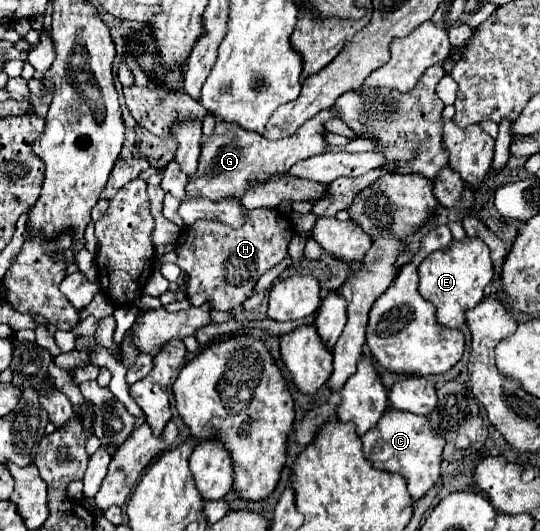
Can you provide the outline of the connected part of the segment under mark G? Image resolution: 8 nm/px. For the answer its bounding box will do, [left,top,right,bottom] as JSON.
[185,109,337,201]

